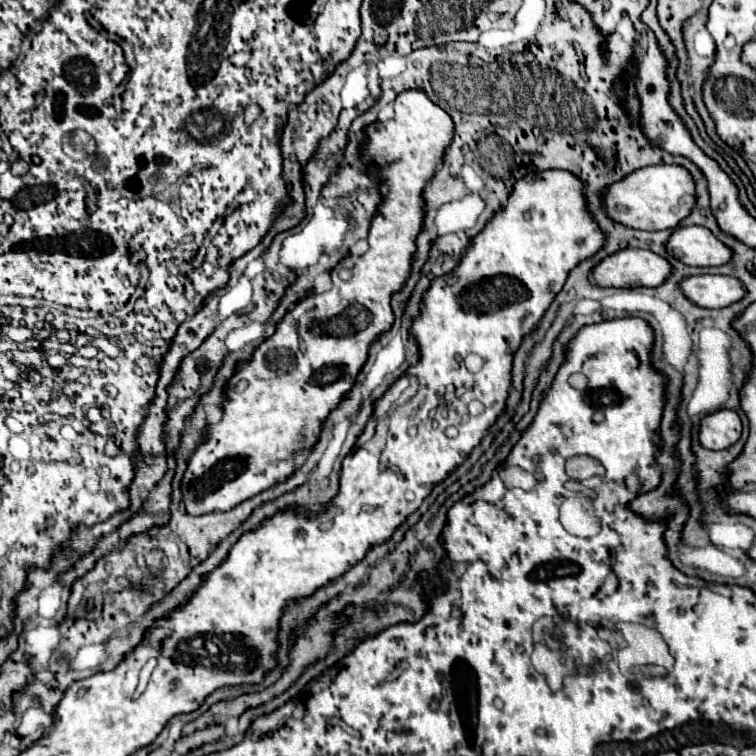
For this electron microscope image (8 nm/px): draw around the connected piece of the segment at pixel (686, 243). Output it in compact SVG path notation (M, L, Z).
M679 227L671 233L667 253L691 267L713 267L723 265L731 257L731 249L715 239L705 227Z

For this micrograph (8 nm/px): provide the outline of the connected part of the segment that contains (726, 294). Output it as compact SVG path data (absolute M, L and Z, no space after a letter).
M691 275L679 281L681 293L695 305L705 309L721 309L745 295L741 281L725 275Z

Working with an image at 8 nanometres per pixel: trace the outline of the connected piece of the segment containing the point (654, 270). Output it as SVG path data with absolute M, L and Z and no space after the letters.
M621 249L591 269L599 287L657 287L669 277L667 259L645 249Z

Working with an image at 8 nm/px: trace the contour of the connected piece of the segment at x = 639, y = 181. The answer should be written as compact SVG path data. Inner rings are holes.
M655 165L637 169L621 181L607 185L601 197L605 213L611 221L631 229L659 231L677 227L677 223L689 215L695 201L695 185L687 169L681 169L679 165Z

